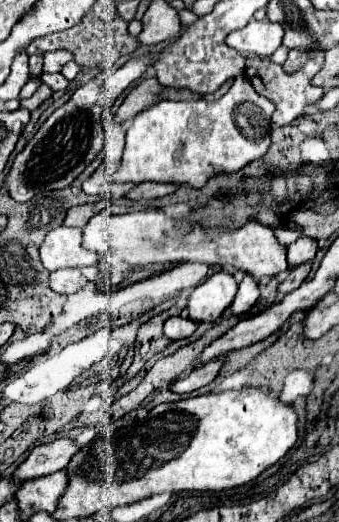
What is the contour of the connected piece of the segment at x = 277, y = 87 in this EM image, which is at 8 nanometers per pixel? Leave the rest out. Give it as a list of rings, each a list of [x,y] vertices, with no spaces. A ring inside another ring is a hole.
[[[247,59],[247,67],[245,67],[245,77],[253,83],[257,93],[261,93],[263,97],[267,97],[269,101],[275,103],[277,109],[273,113],[273,123],[277,123],[277,125],[291,123],[293,119],[301,117],[311,105],[315,105],[321,99],[323,89],[311,85],[313,73],[317,73],[315,59],[309,59],[301,69],[293,71],[293,73],[287,73],[281,65],[269,61],[269,59]],[[253,69],[255,69],[255,73],[253,73]]]

